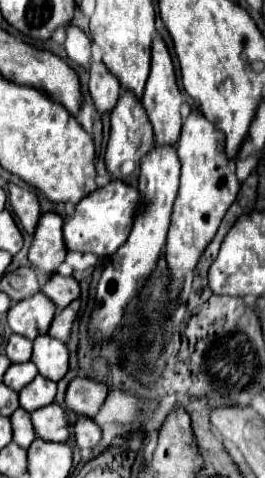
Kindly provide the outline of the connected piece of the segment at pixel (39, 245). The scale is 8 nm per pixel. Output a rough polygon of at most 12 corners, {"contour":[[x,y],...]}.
{"contour":[[42,213],[28,257],[42,279],[68,255],[64,219]]}

